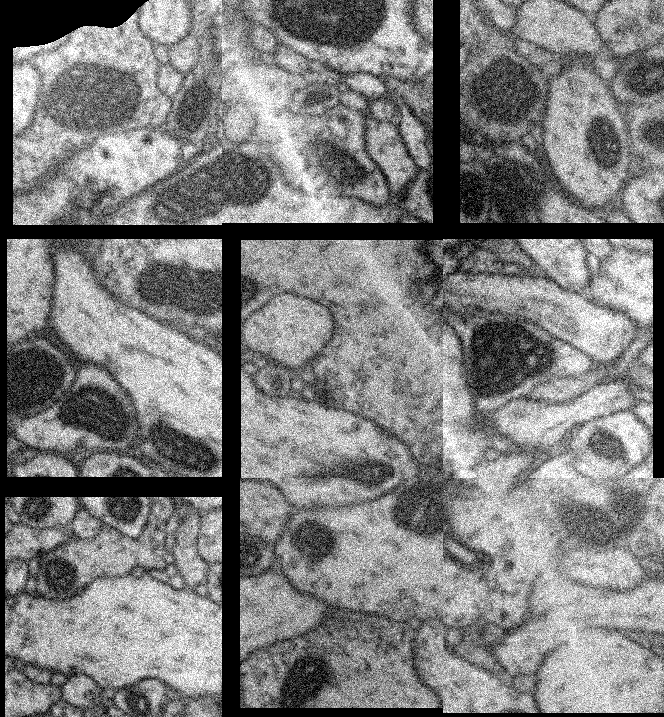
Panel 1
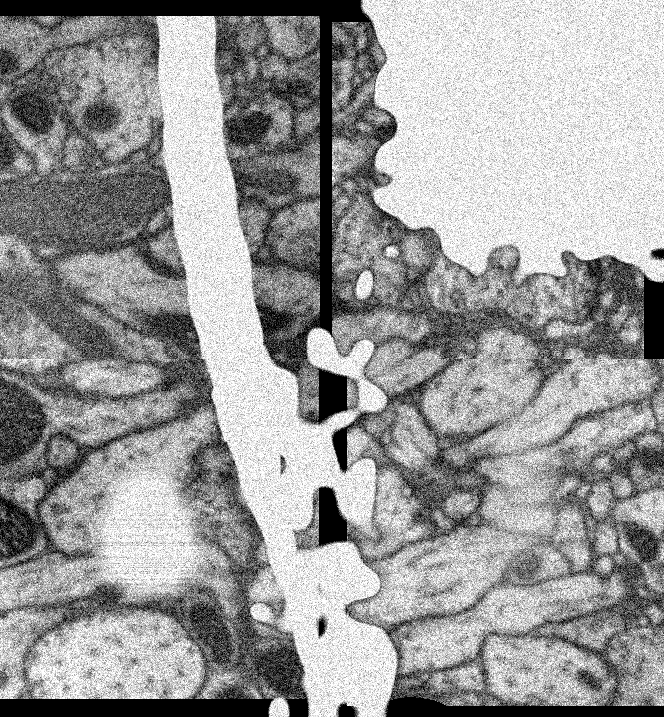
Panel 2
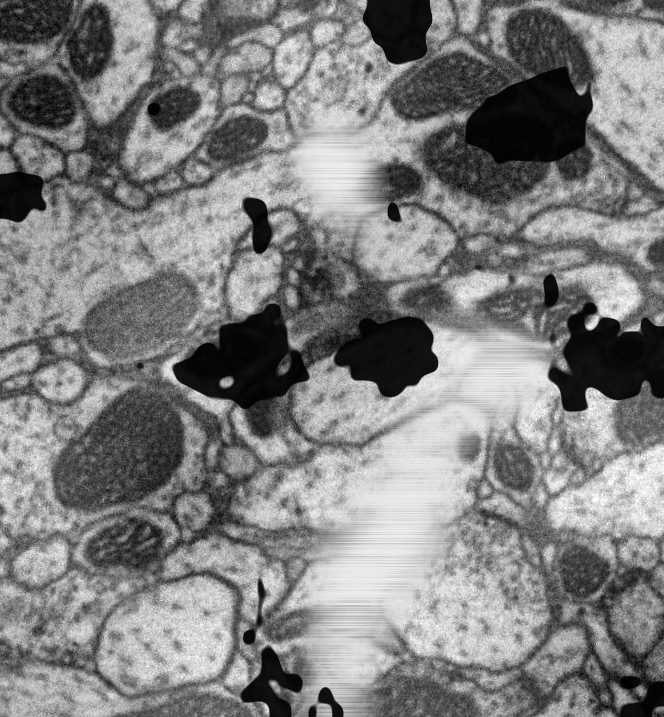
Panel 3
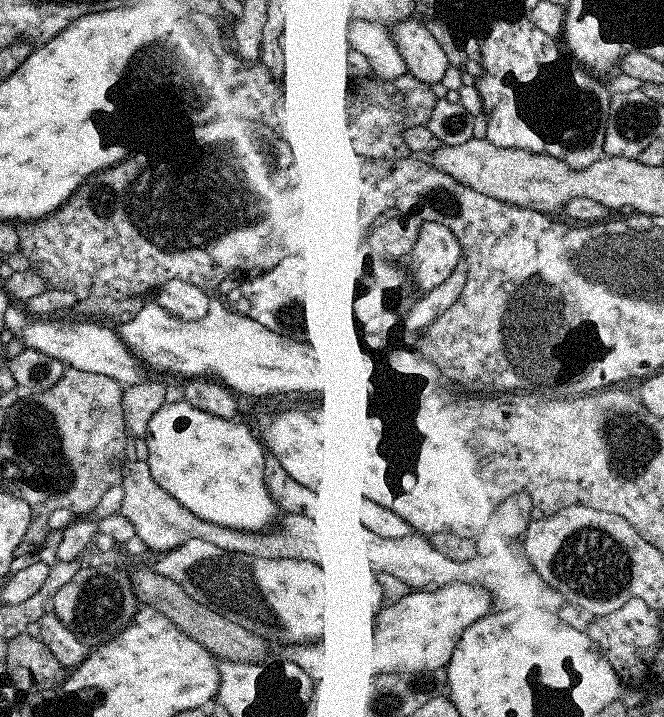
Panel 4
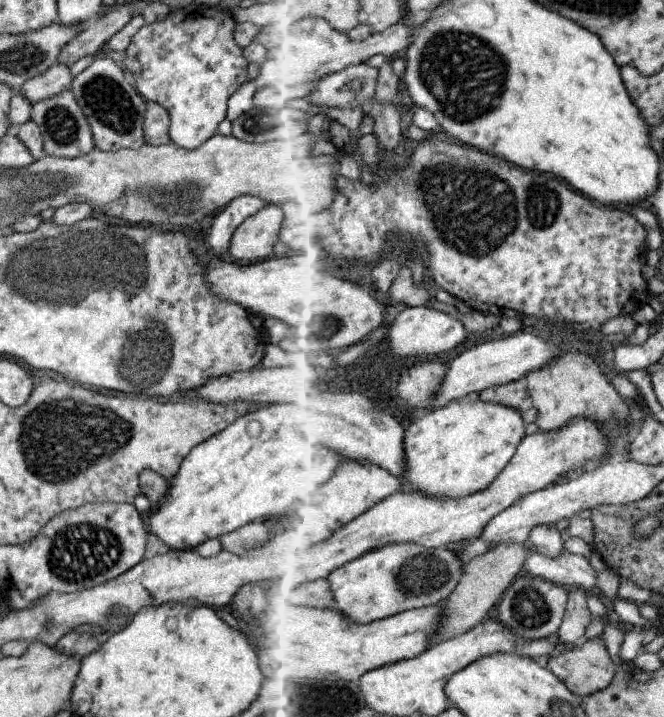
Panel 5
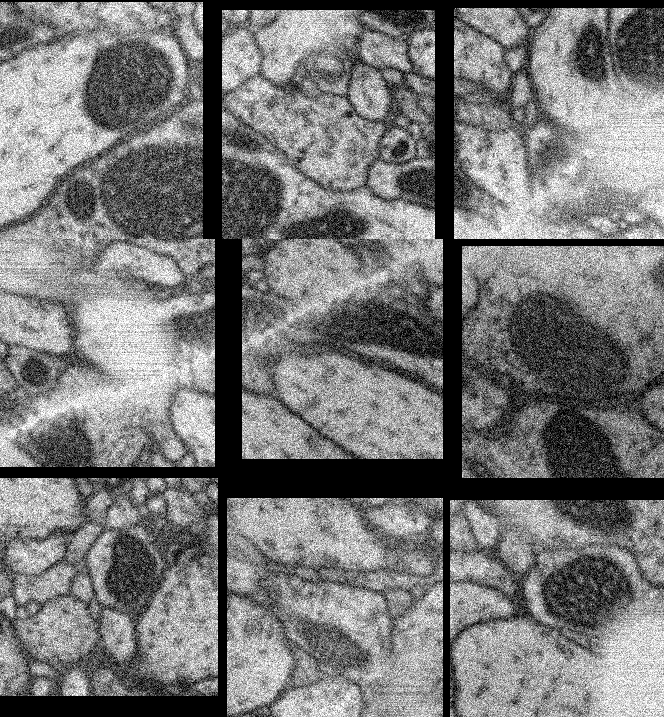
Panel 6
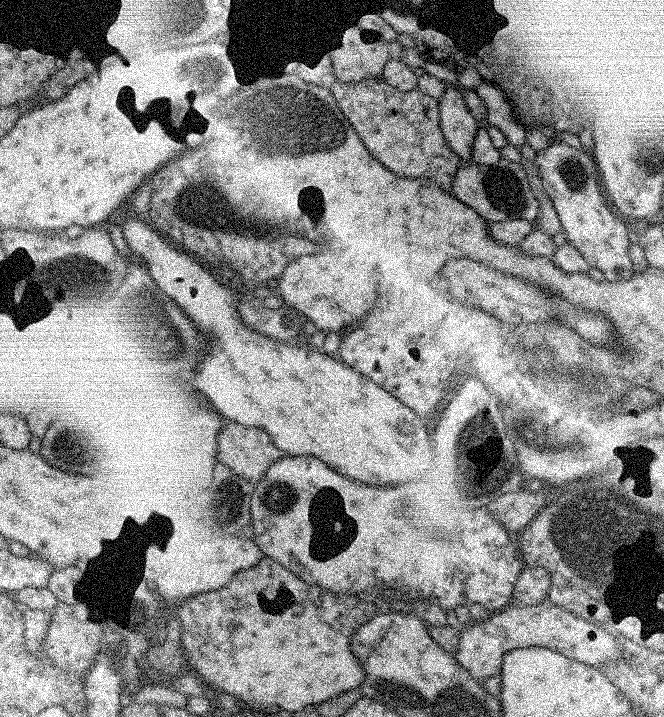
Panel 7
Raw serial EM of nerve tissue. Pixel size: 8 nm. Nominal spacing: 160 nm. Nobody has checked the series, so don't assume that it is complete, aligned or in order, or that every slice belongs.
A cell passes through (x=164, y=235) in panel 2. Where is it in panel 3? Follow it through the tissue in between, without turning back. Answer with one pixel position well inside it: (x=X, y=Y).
(x=260, y=273)

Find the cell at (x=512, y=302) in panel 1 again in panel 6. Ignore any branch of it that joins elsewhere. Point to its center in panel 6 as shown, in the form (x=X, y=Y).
(x=401, y=243)

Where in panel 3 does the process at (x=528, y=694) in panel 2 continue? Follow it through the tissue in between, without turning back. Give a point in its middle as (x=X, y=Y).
(x=464, y=593)

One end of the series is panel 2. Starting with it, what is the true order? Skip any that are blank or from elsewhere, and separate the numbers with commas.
2, 5, 4, 6, 3, 7, 1

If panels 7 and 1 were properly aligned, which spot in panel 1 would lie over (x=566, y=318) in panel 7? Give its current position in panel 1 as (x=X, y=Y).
(x=519, y=313)

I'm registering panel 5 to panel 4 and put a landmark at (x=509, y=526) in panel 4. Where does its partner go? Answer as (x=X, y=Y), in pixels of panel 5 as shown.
(x=165, y=522)

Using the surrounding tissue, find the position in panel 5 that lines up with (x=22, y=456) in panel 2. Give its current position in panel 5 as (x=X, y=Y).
(x=112, y=471)

